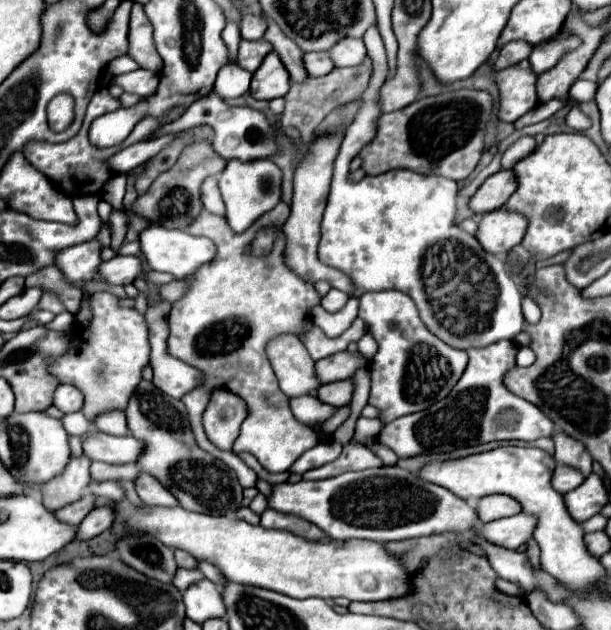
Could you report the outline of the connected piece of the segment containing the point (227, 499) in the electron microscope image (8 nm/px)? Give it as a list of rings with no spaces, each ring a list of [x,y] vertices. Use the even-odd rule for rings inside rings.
[[[142,380],[128,402],[126,420],[130,434],[144,442],[144,454],[140,454],[136,462],[138,470],[152,474],[164,488],[168,488],[168,492],[174,494],[184,510],[222,516],[236,514],[242,506],[242,486],[238,484],[234,470],[198,448],[190,430],[186,406],[180,400],[170,398],[152,382]]]

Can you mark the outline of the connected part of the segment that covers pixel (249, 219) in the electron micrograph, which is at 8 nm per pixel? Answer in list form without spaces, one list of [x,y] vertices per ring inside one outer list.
[[[230,160],[220,174],[218,186],[226,204],[226,220],[230,228],[240,234],[282,200],[282,170],[272,160]]]

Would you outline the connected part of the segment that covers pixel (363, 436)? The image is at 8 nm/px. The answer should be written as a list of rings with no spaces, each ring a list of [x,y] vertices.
[[[358,418],[358,422],[356,422],[356,432],[354,432],[354,436],[352,436],[350,442],[366,444],[368,438],[374,438],[374,436],[380,434],[382,426],[384,426],[384,424],[382,424],[378,418],[368,418],[368,420],[366,420],[366,418]]]

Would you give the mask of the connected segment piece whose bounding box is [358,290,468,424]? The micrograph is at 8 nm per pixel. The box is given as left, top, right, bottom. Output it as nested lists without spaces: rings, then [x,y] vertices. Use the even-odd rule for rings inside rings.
[[[384,290],[362,294],[358,316],[370,326],[370,332],[380,346],[368,368],[372,380],[368,404],[380,410],[378,418],[384,424],[430,408],[438,400],[446,398],[464,374],[468,364],[466,352],[456,350],[430,334],[420,320],[412,298],[404,292]]]

